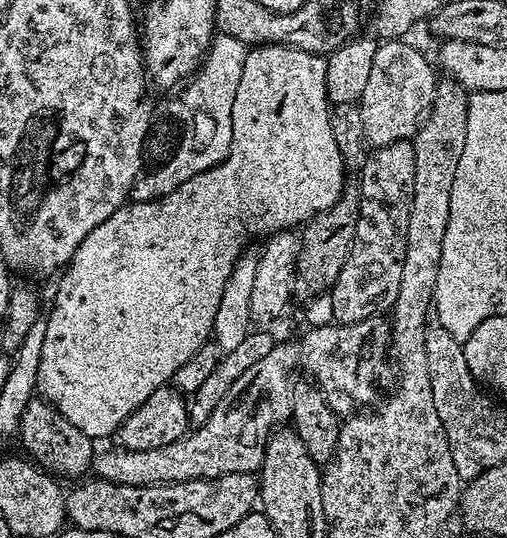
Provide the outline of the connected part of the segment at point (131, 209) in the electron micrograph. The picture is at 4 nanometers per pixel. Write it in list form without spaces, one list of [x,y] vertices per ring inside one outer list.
[[[266,43],[252,48],[245,56],[243,77],[239,77],[239,85],[235,89],[235,105],[231,105],[231,149],[227,157],[219,165],[201,171],[191,181],[183,181],[179,189],[161,196],[160,199],[129,201],[120,207],[103,225],[91,229],[83,241],[83,245],[73,254],[73,259],[64,268],[60,276],[61,284],[53,295],[53,308],[47,311],[47,331],[43,340],[42,360],[39,361],[37,386],[40,394],[56,407],[63,417],[72,419],[76,427],[82,427],[91,437],[97,435],[112,436],[121,420],[134,411],[137,404],[150,395],[153,388],[162,386],[163,381],[172,380],[173,374],[212,336],[215,309],[219,309],[219,297],[223,297],[223,289],[227,279],[231,277],[231,269],[238,259],[246,254],[252,239],[258,241],[275,234],[276,231],[288,231],[300,228],[314,219],[319,213],[331,209],[344,193],[347,180],[345,158],[339,153],[339,145],[335,145],[335,136],[331,133],[331,104],[325,88],[325,62],[322,56],[300,51],[295,47],[284,47],[278,43]]]

